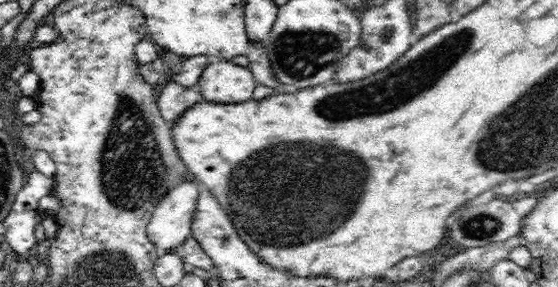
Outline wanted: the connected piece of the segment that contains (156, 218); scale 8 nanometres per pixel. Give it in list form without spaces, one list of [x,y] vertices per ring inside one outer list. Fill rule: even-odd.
[[[190,177],[170,188],[167,196],[163,196],[163,200],[155,207],[147,233],[149,241],[159,248],[161,254],[178,252],[179,246],[191,237],[201,189],[201,184]]]

